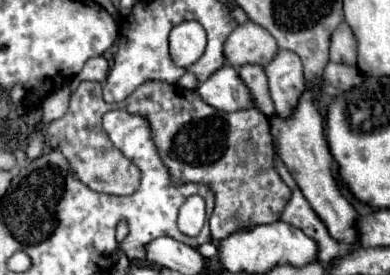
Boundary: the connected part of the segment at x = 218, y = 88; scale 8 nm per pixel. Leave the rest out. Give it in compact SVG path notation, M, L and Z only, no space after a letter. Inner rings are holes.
M221 66L217 72L213 72L205 82L199 84L197 94L203 98L203 102L223 112L235 112L253 106L249 90L243 86L233 66Z

